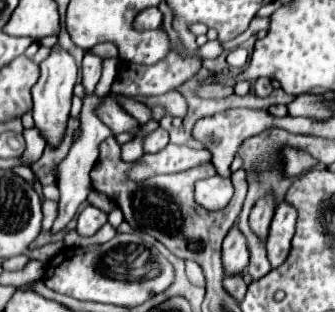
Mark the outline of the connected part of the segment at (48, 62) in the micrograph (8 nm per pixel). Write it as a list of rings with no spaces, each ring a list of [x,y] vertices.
[[[55,45],[51,49],[49,57],[39,65],[39,69],[41,69],[39,81],[31,89],[33,119],[35,119],[35,125],[41,129],[43,137],[47,139],[47,143],[57,147],[61,137],[63,137],[63,131],[65,131],[65,125],[67,125],[67,119],[69,119],[69,111],[71,111],[73,87],[77,83],[77,65],[75,65],[73,55],[67,49],[61,49],[59,45]]]

